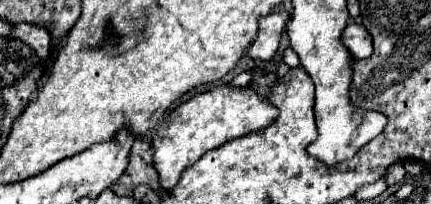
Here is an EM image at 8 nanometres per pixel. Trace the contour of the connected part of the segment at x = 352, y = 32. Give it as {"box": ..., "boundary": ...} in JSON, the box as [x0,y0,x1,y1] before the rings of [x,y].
{"box":[342,23,372,59],"boundary":[[[350,23],[342,33],[342,43],[348,47],[354,59],[366,59],[372,55],[372,41],[364,25]]]}

